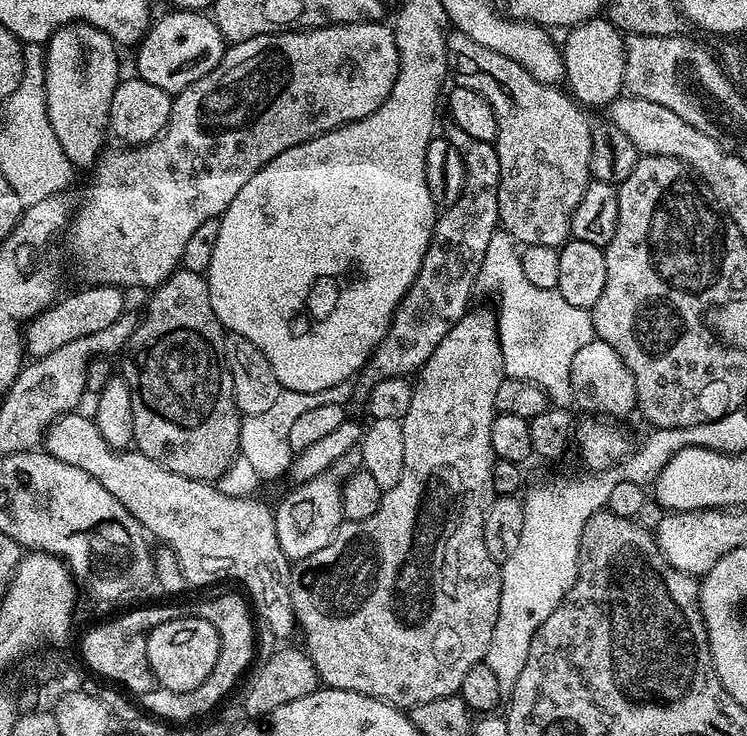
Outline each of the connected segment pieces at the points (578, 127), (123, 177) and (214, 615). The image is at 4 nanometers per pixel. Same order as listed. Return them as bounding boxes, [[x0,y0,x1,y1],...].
[[448,30,593,249],[66,20,400,290],[180,594,256,713]]

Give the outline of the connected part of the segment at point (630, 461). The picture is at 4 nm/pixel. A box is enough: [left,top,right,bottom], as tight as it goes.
[483,428,684,690]

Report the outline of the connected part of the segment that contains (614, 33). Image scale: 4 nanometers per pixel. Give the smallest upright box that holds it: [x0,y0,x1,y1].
[562,18,625,109]

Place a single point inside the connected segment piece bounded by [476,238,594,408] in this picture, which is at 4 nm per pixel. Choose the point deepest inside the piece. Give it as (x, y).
(540, 332)

